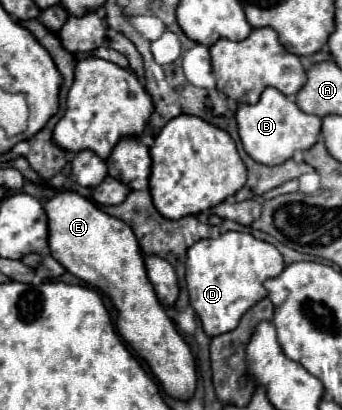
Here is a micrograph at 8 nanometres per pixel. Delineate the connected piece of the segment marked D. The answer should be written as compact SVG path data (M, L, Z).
M225 232L217 240L205 238L195 242L187 252L187 288L193 310L209 338L235 330L241 316L267 296L263 282L283 272L279 250L247 232Z

